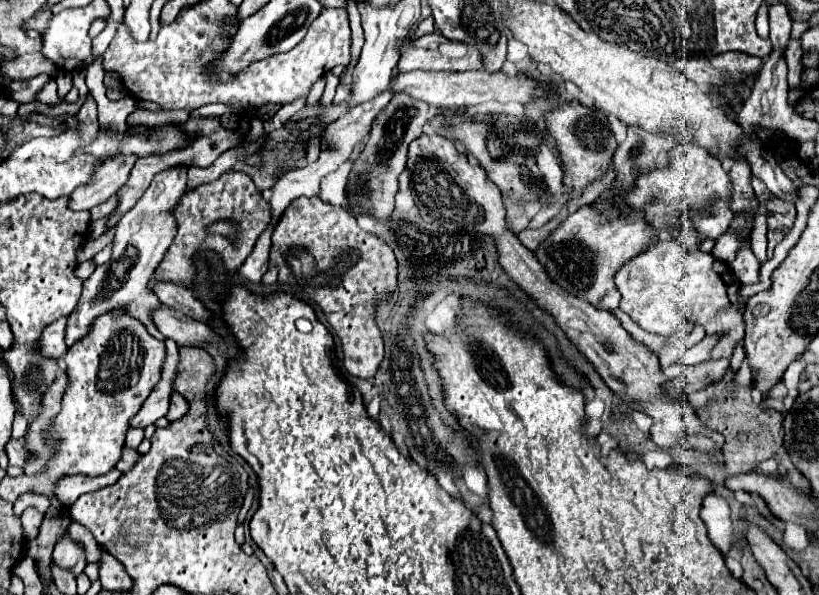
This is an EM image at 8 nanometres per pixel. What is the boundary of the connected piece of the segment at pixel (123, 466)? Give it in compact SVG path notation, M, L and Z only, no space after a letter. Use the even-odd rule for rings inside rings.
M125 447L125 451L123 451L123 457L121 457L121 463L119 463L119 469L121 469L123 473L131 471L131 467L133 467L133 465L139 461L139 457L141 457L141 453L139 453L137 449Z

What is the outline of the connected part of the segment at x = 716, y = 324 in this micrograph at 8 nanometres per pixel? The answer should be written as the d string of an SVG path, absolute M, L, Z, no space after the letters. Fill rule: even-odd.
M653 239L653 243L645 251L629 259L615 273L615 285L623 297L621 309L647 333L671 335L683 321L691 321L693 325L701 325L707 335L719 335L715 347L711 349L711 357L715 359L731 357L735 347L741 343L745 301L739 301L739 287L729 271L729 265L717 261L709 253L689 253L677 239Z

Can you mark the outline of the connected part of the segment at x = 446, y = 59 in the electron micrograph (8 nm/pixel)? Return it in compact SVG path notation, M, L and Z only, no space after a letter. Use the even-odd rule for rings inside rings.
M433 31L423 37L405 37L401 43L401 55L397 61L399 71L471 71L471 69L481 69L481 55L473 45L459 43L459 41L449 41L445 39L439 31Z

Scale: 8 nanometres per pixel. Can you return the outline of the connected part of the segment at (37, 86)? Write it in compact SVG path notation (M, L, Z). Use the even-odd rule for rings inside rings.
M39 75L31 81L19 81L19 83L11 83L9 85L9 93L13 99L17 99L19 103L31 103L37 101L37 93L43 89L43 85L49 81L49 75Z

